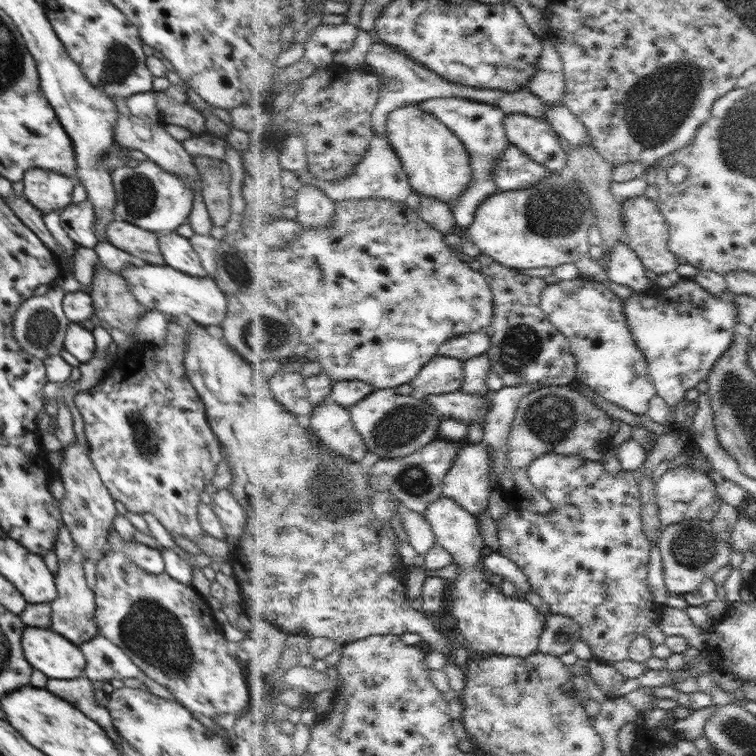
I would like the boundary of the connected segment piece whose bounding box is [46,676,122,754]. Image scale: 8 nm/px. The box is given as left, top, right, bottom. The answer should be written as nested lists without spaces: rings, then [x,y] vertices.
[[[86,676],[73,678],[72,680],[48,680],[46,690],[50,690],[52,694],[68,700],[78,710],[82,710],[88,718],[92,718],[96,724],[100,724],[104,728],[105,734],[108,734],[108,737],[116,743],[116,748],[122,754],[122,744],[117,740],[117,732],[113,726],[110,713],[105,706],[102,706],[96,700],[92,680]]]

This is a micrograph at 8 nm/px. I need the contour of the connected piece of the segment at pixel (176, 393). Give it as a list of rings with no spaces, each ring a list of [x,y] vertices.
[[[182,319],[180,322],[169,322],[166,331],[165,344],[159,346],[156,351],[146,352],[140,355],[140,359],[132,360],[130,366],[132,368],[132,374],[130,374],[130,384],[106,384],[106,379],[104,382],[100,381],[96,386],[92,386],[89,390],[84,392],[79,392],[74,397],[75,405],[77,406],[80,414],[82,415],[84,422],[84,432],[86,434],[86,440],[89,445],[90,461],[94,465],[94,469],[99,472],[102,482],[106,485],[112,498],[119,500],[127,507],[127,510],[136,514],[143,514],[145,512],[150,512],[156,516],[160,521],[160,524],[166,528],[166,530],[172,534],[172,536],[186,536],[191,541],[198,540],[202,536],[206,535],[206,531],[202,529],[200,521],[198,520],[197,508],[201,503],[200,493],[204,492],[207,484],[212,483],[214,478],[214,473],[218,463],[224,462],[224,450],[216,435],[212,432],[210,425],[208,424],[207,414],[205,411],[205,405],[203,404],[200,396],[196,393],[196,390],[190,384],[187,379],[187,374],[185,370],[185,354],[186,354],[186,333],[188,333],[188,324],[191,321],[185,321]]]

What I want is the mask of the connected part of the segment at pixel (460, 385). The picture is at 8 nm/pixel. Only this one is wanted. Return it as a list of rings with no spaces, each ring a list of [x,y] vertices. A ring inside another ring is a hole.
[[[439,355],[423,368],[412,382],[414,394],[440,395],[463,389],[467,380],[467,365],[461,358]]]

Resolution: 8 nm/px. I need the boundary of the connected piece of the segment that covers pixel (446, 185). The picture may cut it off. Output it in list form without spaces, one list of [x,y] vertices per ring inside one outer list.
[[[410,104],[395,110],[389,117],[388,129],[390,141],[402,157],[416,192],[433,196],[452,207],[471,189],[475,179],[471,153],[459,135],[438,116],[421,104]]]

